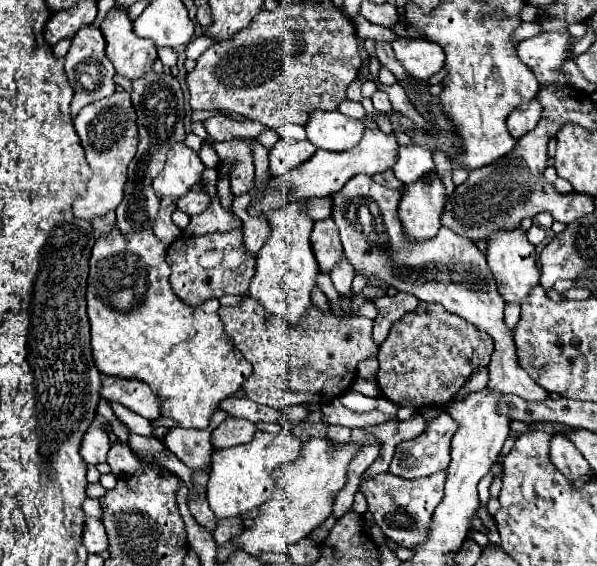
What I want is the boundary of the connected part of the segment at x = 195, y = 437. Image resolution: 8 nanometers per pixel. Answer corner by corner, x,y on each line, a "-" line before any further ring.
218,409
211,417
207,429
183,429
183,427
169,427
167,435
163,437
165,447
169,447
187,467
191,469
205,469
211,461
213,445
211,445
211,431
227,418
227,413

